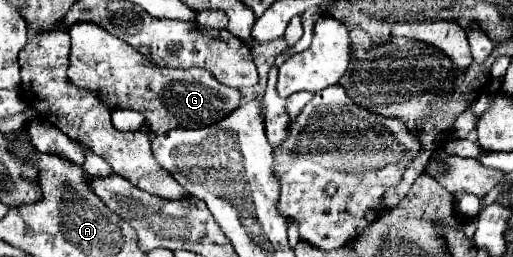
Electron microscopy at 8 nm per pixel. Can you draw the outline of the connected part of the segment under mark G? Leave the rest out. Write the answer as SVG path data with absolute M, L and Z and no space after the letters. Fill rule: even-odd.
M76 23L70 27L72 47L70 47L70 67L68 67L68 79L80 87L80 89L92 89L100 93L100 101L108 109L132 109L140 111L152 125L152 131L166 133L176 127L184 129L196 129L210 123L220 121L228 113L232 113L238 107L238 101L242 99L242 93L238 89L224 87L218 83L218 79L204 69L168 69L168 67L156 67L156 63L148 63L132 45L124 43L122 39L116 39L102 27L94 23Z

